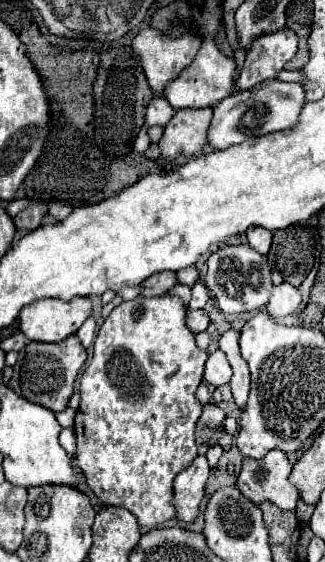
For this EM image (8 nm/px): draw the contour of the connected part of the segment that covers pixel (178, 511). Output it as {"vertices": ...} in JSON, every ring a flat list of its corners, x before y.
{"vertices":[[197,456,191,466,187,466,175,478,175,518,183,522,193,522,197,518,199,502,205,492,205,482,209,476,209,464,205,456]]}

